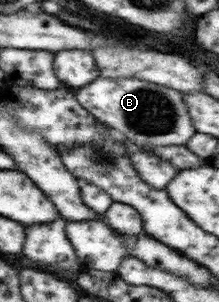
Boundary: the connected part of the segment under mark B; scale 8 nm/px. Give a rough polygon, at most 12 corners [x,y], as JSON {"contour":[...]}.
{"contour":[[136,77],[98,78],[82,108],[138,146],[196,134],[184,94]]}

